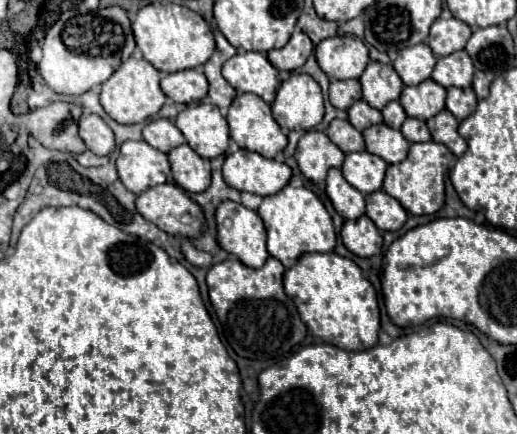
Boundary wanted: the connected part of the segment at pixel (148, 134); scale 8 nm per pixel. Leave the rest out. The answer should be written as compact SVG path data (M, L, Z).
M155 119L155 121L147 123L143 127L143 139L151 147L155 147L155 149L159 149L163 153L169 153L171 149L185 143L183 133L169 119Z

